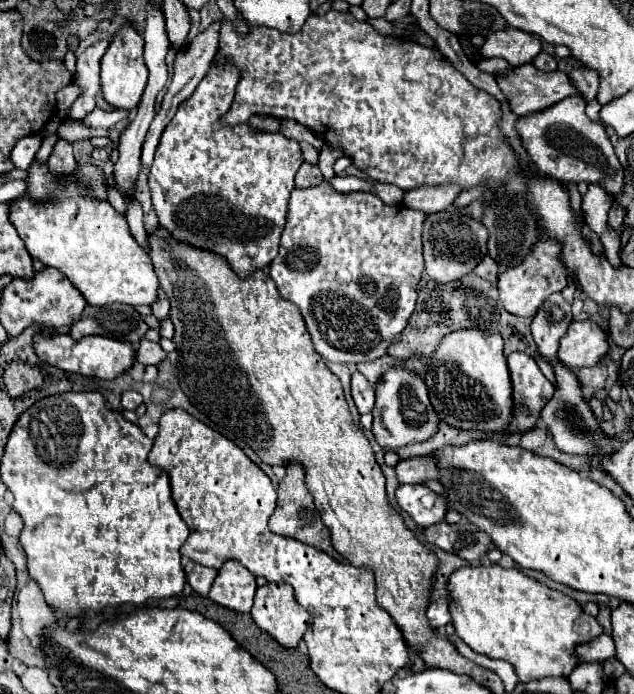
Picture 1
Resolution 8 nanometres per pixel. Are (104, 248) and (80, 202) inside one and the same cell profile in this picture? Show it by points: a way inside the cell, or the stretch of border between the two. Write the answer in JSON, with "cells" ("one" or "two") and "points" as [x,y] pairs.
{"cells":"one","points":[[103,248]]}

